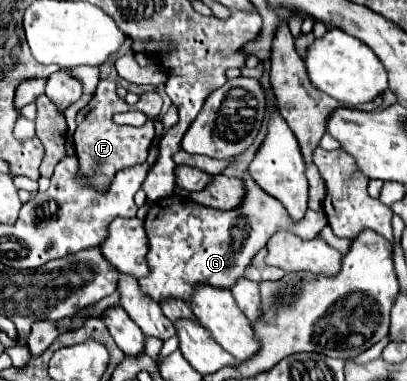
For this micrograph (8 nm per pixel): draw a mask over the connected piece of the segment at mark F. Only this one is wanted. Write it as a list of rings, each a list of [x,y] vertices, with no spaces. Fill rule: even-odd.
[[[101,80],[97,84],[97,92],[95,92],[93,100],[87,104],[87,108],[83,108],[77,114],[77,128],[73,134],[75,152],[77,152],[77,160],[79,160],[79,174],[85,178],[87,184],[91,184],[95,190],[103,192],[103,190],[107,190],[107,186],[111,184],[111,178],[119,170],[131,168],[135,164],[143,164],[147,160],[147,152],[149,152],[149,146],[153,142],[153,136],[155,136],[153,118],[159,116],[161,106],[163,106],[163,100],[153,90],[143,92],[141,100],[135,106],[129,106],[125,100],[121,100],[115,94],[115,82],[113,80]],[[127,110],[139,110],[139,112],[147,114],[149,120],[141,128],[117,126],[113,122],[113,114],[115,112],[127,112]]]

